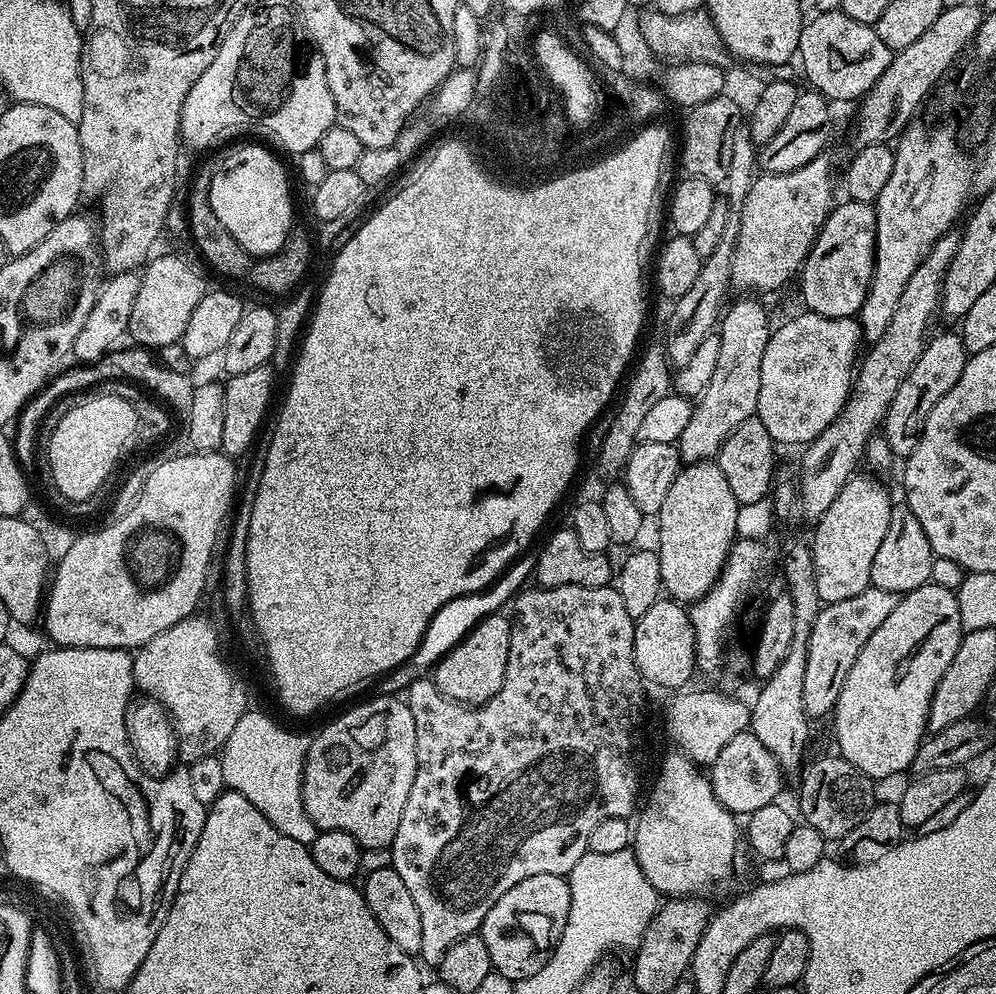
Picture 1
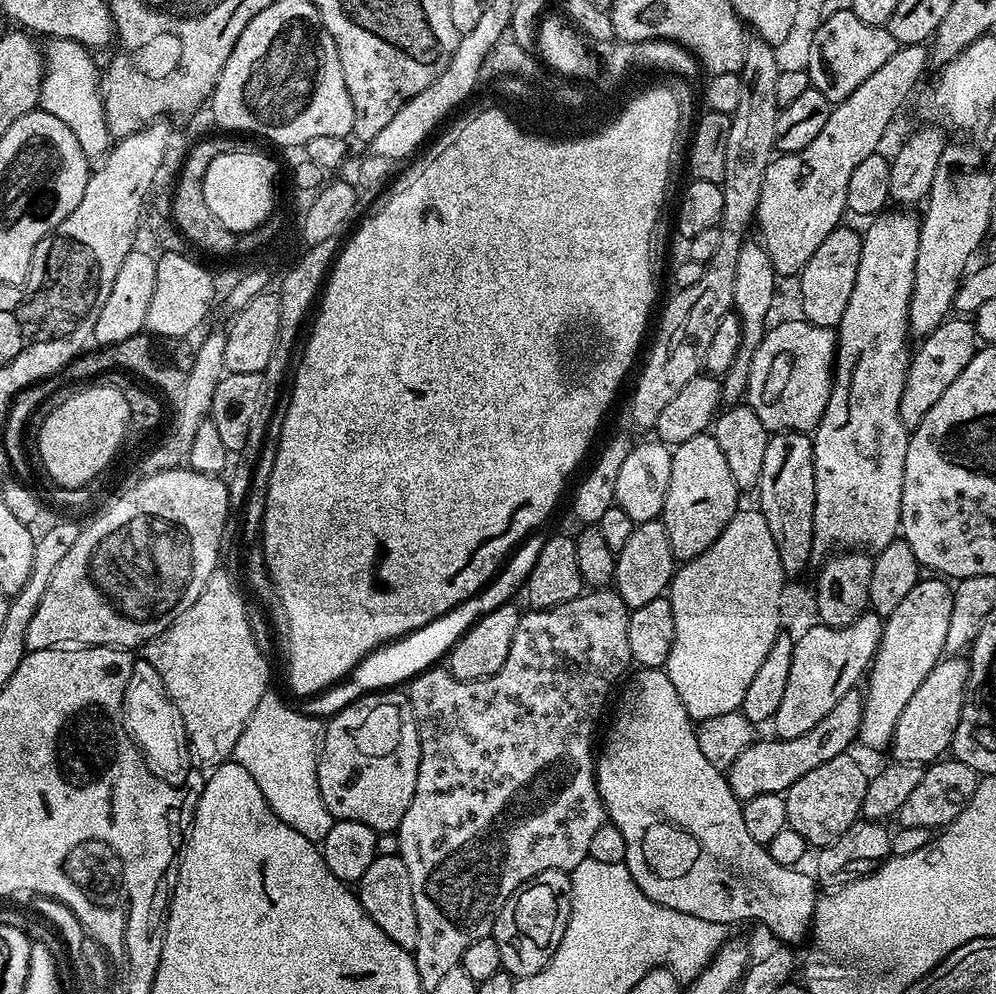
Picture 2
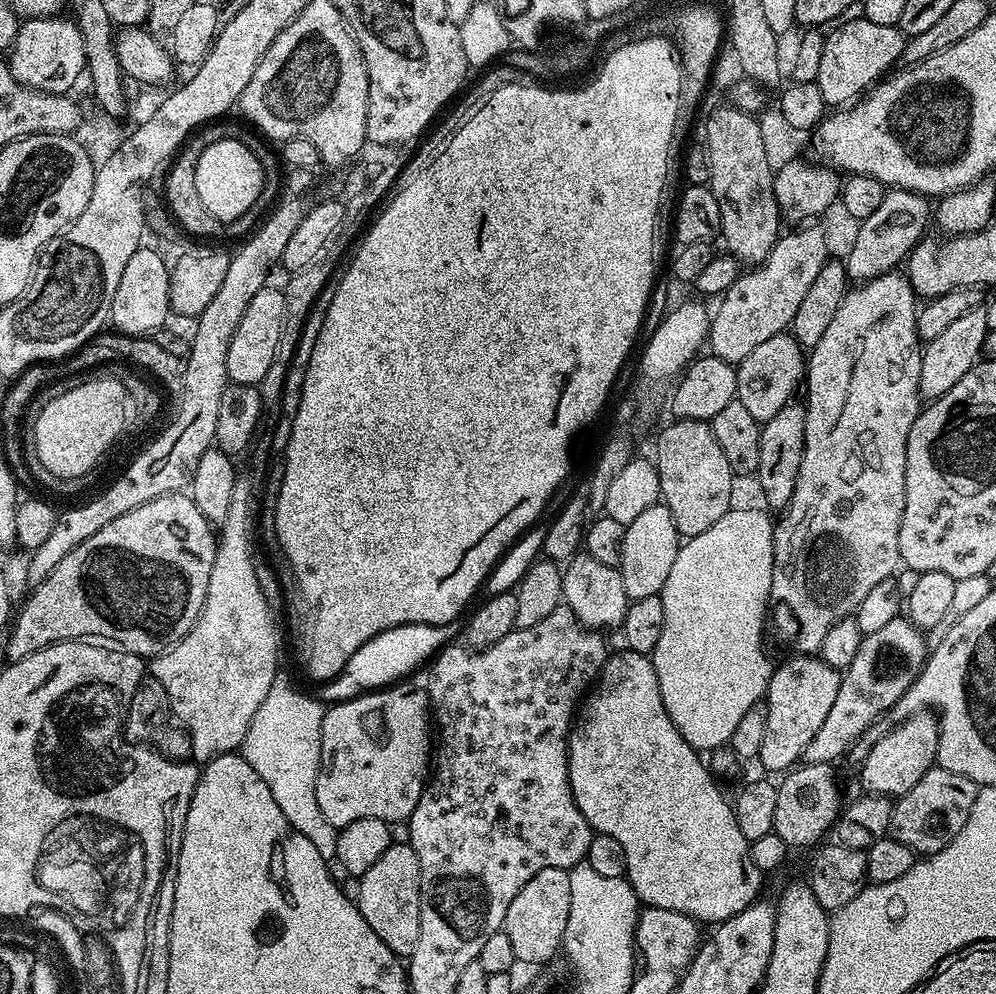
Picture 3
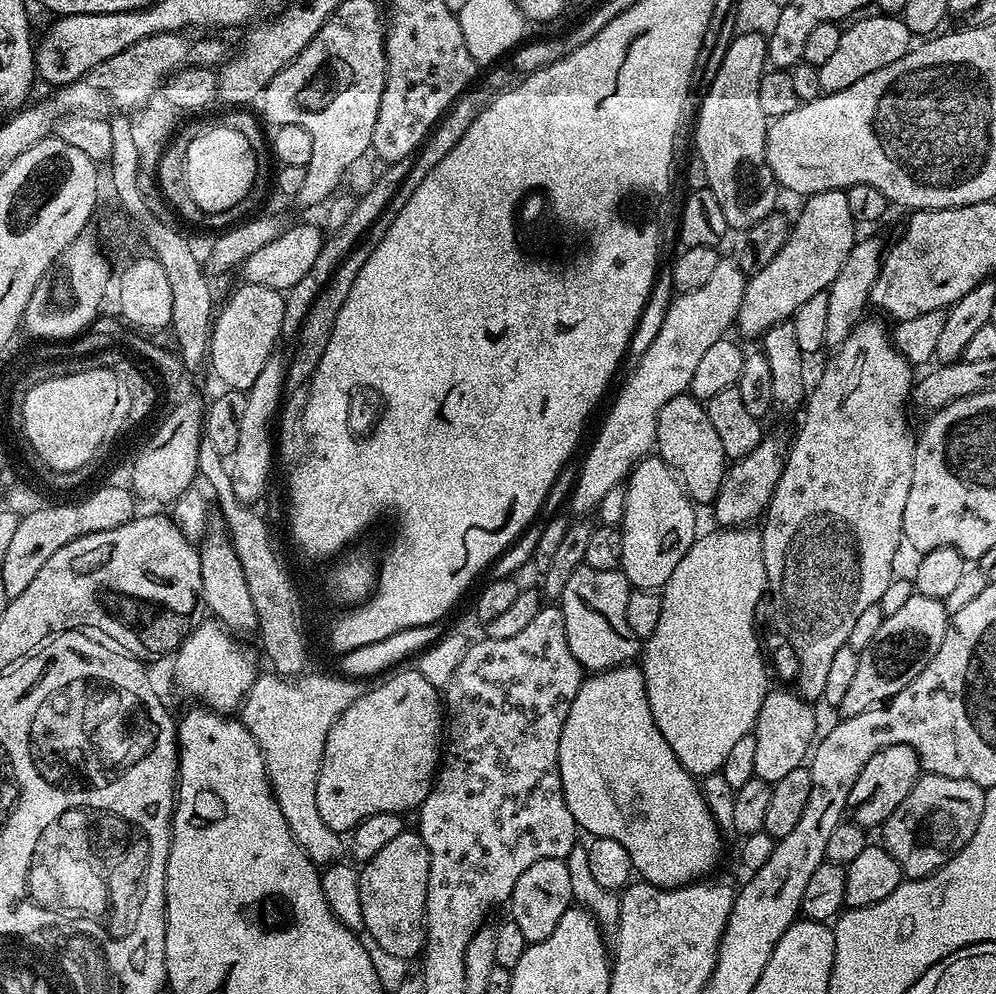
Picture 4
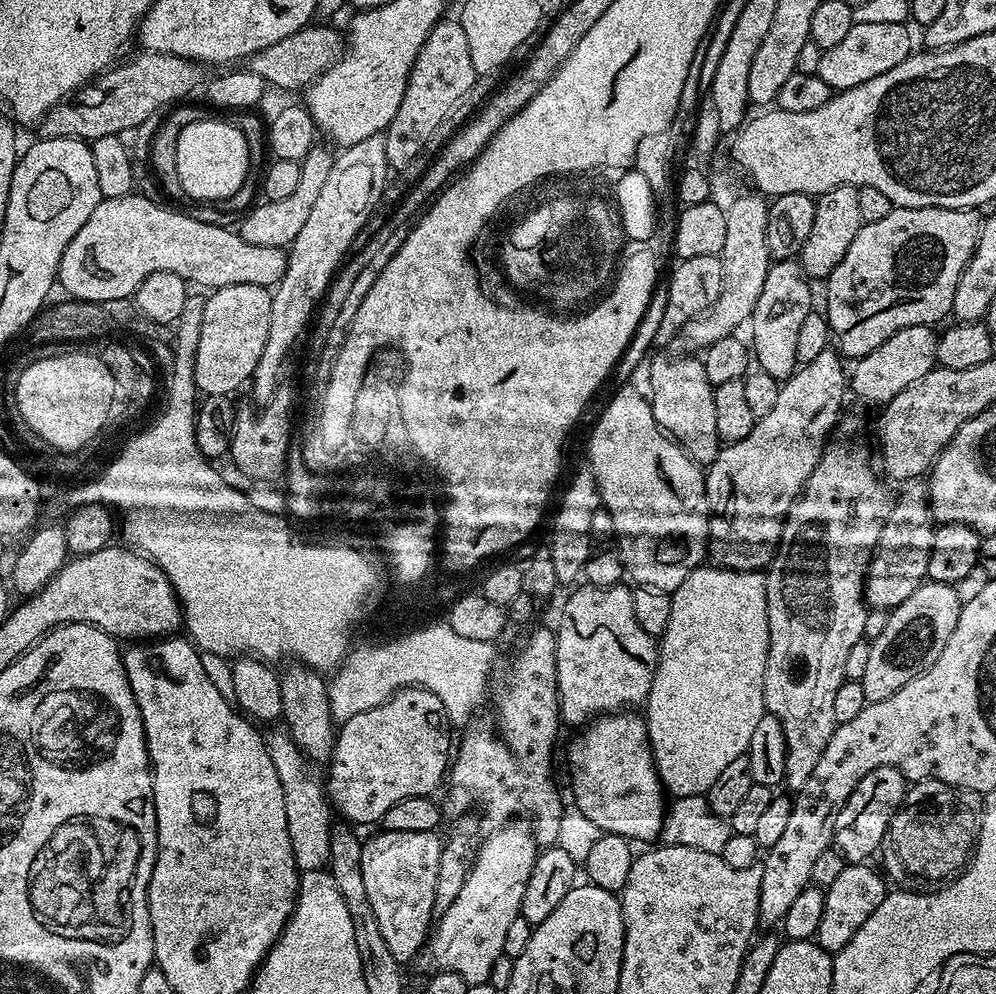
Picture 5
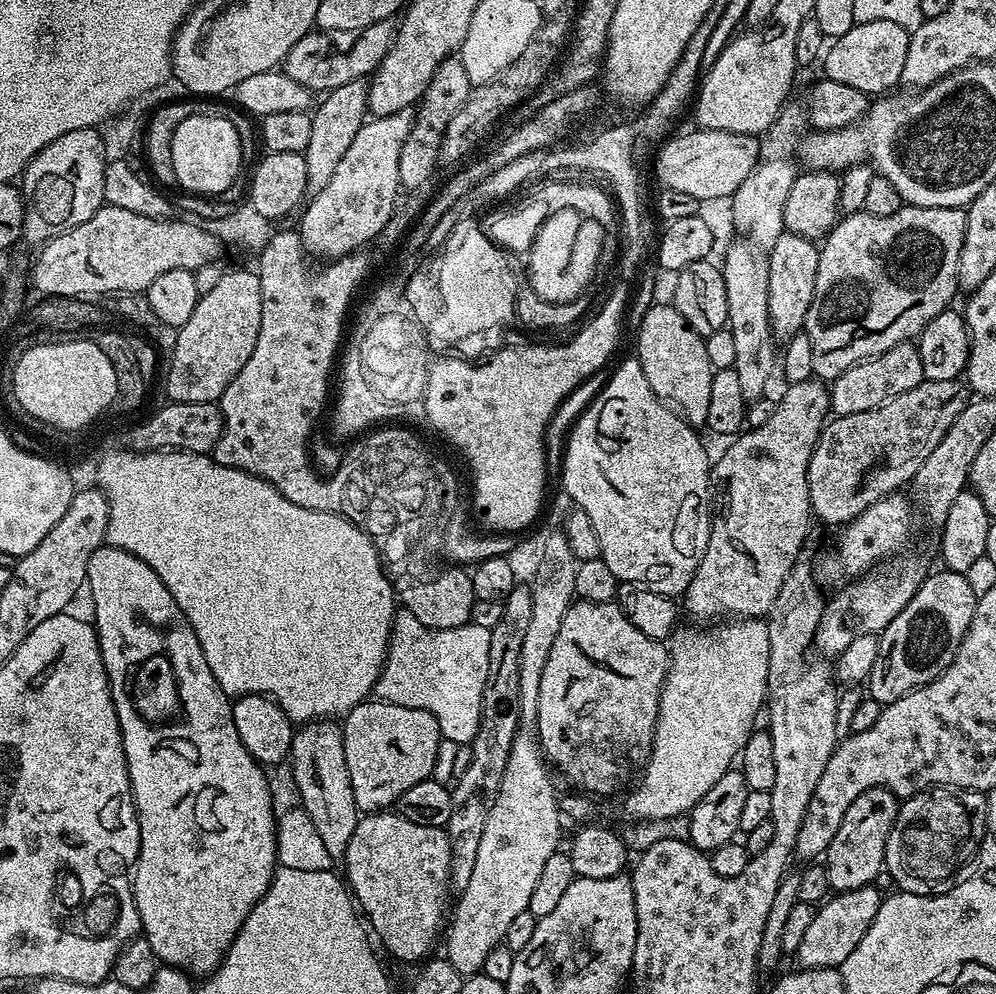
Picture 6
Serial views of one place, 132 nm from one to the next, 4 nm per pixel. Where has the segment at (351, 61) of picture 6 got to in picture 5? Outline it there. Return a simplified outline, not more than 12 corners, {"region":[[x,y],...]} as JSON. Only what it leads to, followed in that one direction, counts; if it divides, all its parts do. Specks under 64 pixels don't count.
{"region":[[309,23],[248,57],[265,85],[307,89],[342,55],[342,36]]}

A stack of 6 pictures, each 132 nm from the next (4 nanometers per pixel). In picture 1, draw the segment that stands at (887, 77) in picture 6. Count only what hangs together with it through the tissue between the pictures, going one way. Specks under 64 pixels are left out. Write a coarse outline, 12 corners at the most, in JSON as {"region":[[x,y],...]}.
{"region":[[821,11],[800,32],[802,76],[859,101],[890,66],[873,25]]}

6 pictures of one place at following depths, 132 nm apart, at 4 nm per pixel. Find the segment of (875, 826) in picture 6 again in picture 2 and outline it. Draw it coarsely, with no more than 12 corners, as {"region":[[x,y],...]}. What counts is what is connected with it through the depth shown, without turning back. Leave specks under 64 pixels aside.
{"region":[[941,658],[914,690],[891,759],[927,766],[952,747],[969,661]]}

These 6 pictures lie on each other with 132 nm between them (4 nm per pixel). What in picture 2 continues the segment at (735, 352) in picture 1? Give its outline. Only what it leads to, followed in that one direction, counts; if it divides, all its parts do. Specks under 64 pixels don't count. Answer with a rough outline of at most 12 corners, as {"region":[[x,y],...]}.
{"region":[[745,242],[734,273],[740,349],[722,377],[722,400],[745,399],[752,355],[776,300],[763,243]]}

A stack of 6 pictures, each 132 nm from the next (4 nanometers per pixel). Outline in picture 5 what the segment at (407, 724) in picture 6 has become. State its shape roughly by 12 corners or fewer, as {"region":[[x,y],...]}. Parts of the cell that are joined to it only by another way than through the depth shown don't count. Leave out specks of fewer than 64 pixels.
{"region":[[401,688],[343,721],[331,807],[383,821],[445,783],[453,729],[438,694]]}

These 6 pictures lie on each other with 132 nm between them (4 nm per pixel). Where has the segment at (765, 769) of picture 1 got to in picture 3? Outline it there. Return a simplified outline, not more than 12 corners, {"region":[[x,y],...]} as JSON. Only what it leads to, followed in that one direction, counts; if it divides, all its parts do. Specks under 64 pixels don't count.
{"region":[[898,618],[863,637],[809,764],[832,764],[910,690],[930,644]]}

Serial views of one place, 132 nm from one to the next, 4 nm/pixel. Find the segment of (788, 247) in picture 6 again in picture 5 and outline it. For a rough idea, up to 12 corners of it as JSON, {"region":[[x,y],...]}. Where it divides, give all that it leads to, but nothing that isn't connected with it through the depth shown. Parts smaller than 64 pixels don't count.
{"region":[[795,259],[768,265],[752,311],[750,352],[785,381],[814,310]]}

